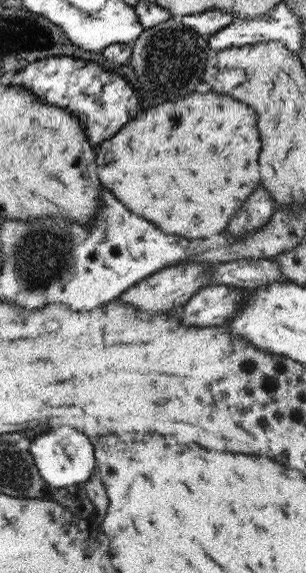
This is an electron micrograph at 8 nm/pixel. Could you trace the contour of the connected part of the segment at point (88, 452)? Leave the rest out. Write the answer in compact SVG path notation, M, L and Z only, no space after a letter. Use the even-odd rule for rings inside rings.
M58 426L54 430L46 430L36 434L36 438L30 442L30 456L32 462L40 474L40 478L54 486L54 488L66 488L72 485L82 485L90 477L95 466L92 443L84 434L74 432L70 426Z

